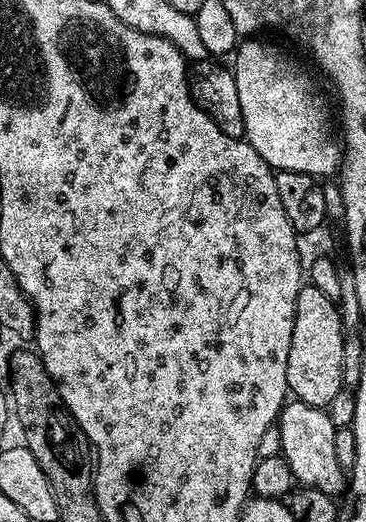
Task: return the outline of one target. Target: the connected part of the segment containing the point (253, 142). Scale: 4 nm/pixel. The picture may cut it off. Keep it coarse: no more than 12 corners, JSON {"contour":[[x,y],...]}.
{"contour":[[261,38],[231,64],[243,139],[277,172],[343,163],[314,73]]}

